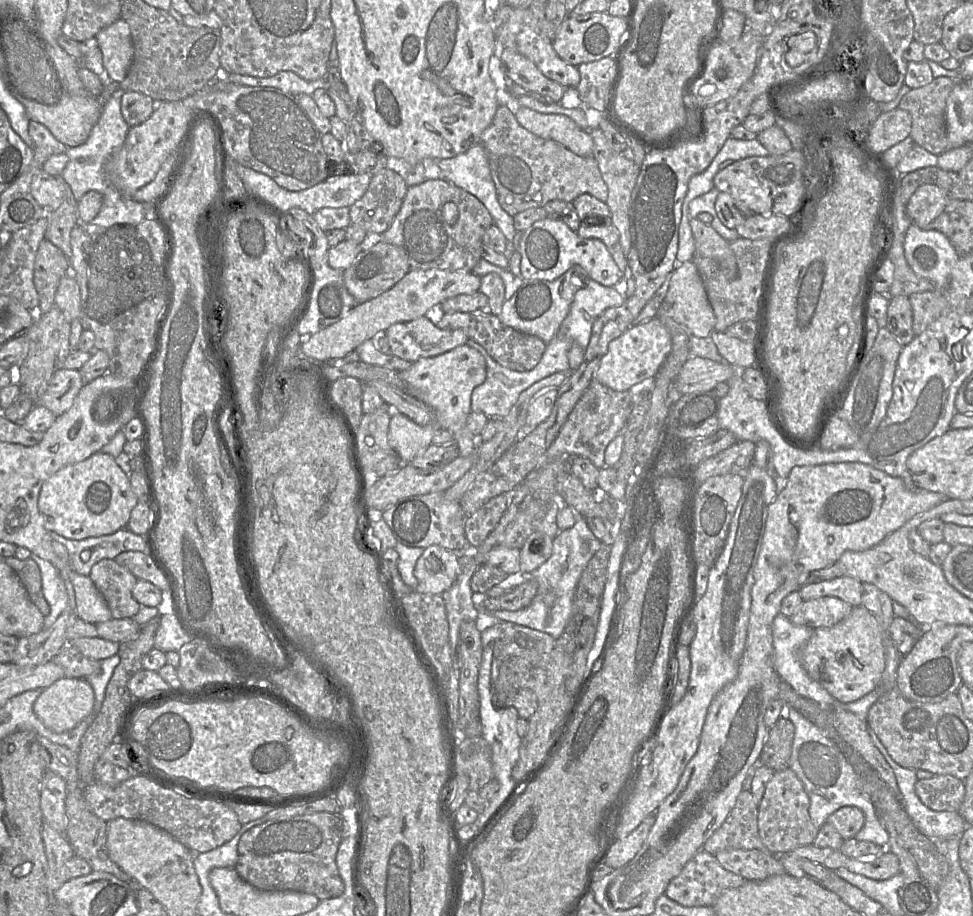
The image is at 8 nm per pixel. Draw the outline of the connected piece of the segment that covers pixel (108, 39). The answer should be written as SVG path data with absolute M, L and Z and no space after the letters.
M118 19L95 36L103 55L103 66L112 82L121 83L132 64L134 48L128 23Z

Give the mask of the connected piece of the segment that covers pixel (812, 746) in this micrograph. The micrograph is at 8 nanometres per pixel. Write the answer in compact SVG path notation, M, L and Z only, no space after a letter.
M787 705L787 718L795 727L789 767L802 781L810 798L809 816L813 824L817 828L821 828L826 823L827 818L839 808L855 806L863 812L865 822L853 838L886 848L889 834L882 825L873 804L858 788L857 774L840 747L828 738L818 726L790 705Z

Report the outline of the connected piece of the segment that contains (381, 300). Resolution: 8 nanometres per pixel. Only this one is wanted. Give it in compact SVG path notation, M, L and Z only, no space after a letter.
M410 269L393 287L379 296L357 303L339 321L321 329L311 336L301 336L301 350L309 358L319 362L341 361L347 354L379 331L386 331L392 324L407 322L431 315L446 299L479 290L481 277L472 271L442 269Z

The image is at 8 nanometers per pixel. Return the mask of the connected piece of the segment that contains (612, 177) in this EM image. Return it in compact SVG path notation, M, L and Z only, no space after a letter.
M590 129L589 134L594 142L593 157L596 159L602 178L608 187L606 204L611 211L611 224L619 231L620 244L627 259L627 254L631 247L629 222L630 201L633 188L639 175L640 166L617 154L609 145L609 142L601 129Z

